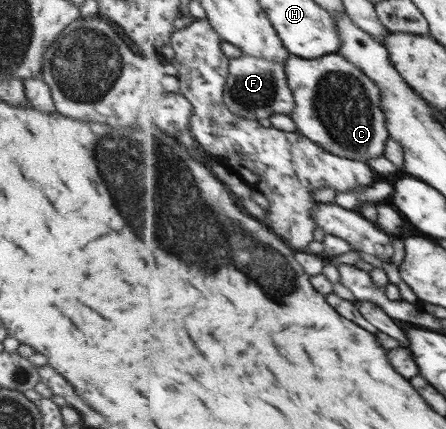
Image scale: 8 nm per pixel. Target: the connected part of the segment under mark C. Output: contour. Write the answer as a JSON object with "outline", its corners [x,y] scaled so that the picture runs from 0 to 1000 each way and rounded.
{"outline":[[[760,124],[717,138],[682,138],[655,128],[643,147],[643,168],[650,200],[666,226],[666,252],[652,270],[666,289],[666,305],[686,312],[742,357],[767,366],[825,375],[865,359],[868,333],[877,319],[865,261],[857,252],[857,205],[812,159]]]}

